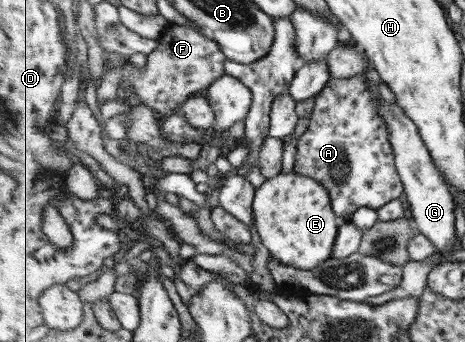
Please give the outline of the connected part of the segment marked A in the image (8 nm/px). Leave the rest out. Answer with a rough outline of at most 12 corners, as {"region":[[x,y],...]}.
{"region":[[365,74],[314,98],[294,170],[334,212],[402,199],[389,125]]}

